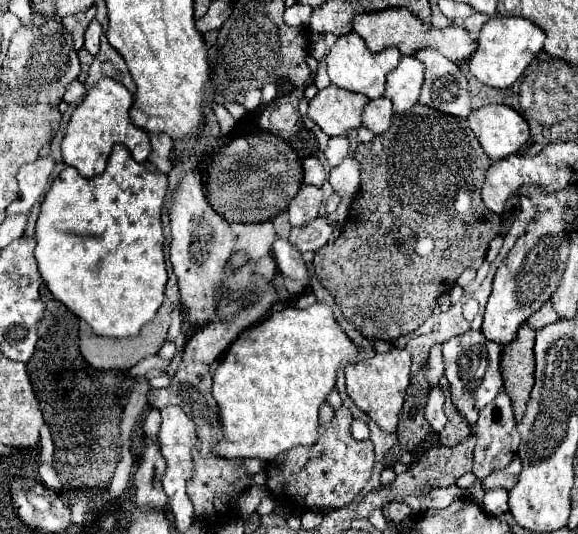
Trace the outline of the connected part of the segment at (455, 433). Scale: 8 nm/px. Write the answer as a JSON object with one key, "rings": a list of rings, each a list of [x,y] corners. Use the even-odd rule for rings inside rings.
{"rings":[[[442,375],[439,381],[439,386],[445,396],[444,413],[447,415],[447,425],[439,433],[439,445],[449,447],[449,445],[455,445],[455,443],[467,439],[471,435],[471,431],[469,431],[467,421],[455,411],[455,407],[451,403],[450,387],[444,375]]]}

